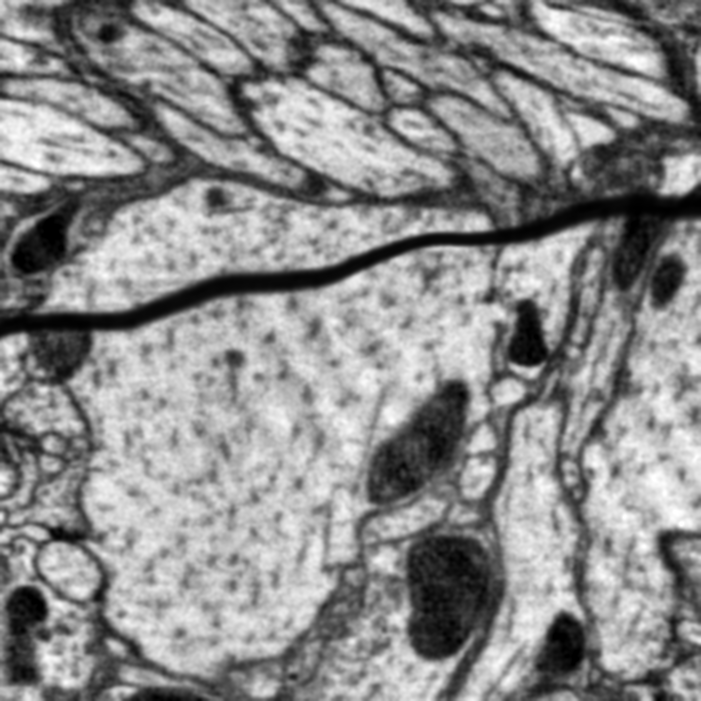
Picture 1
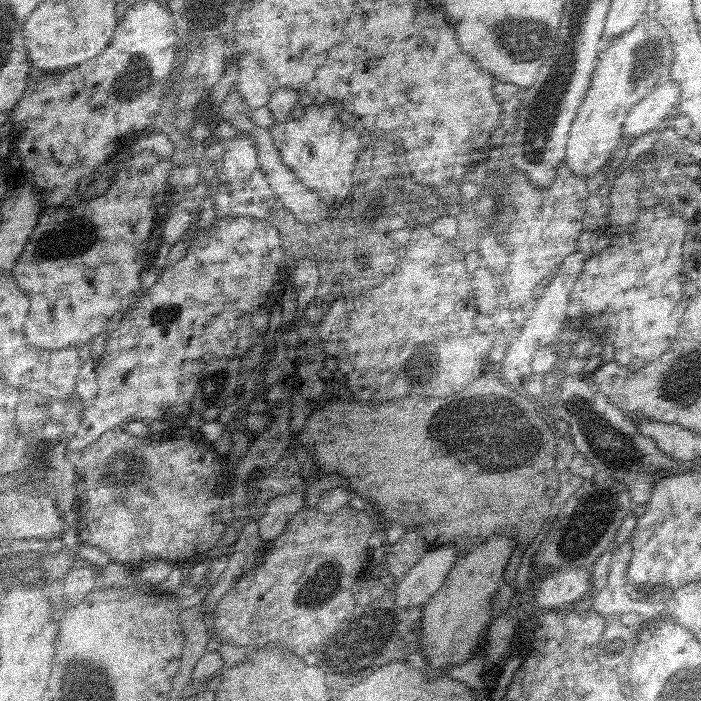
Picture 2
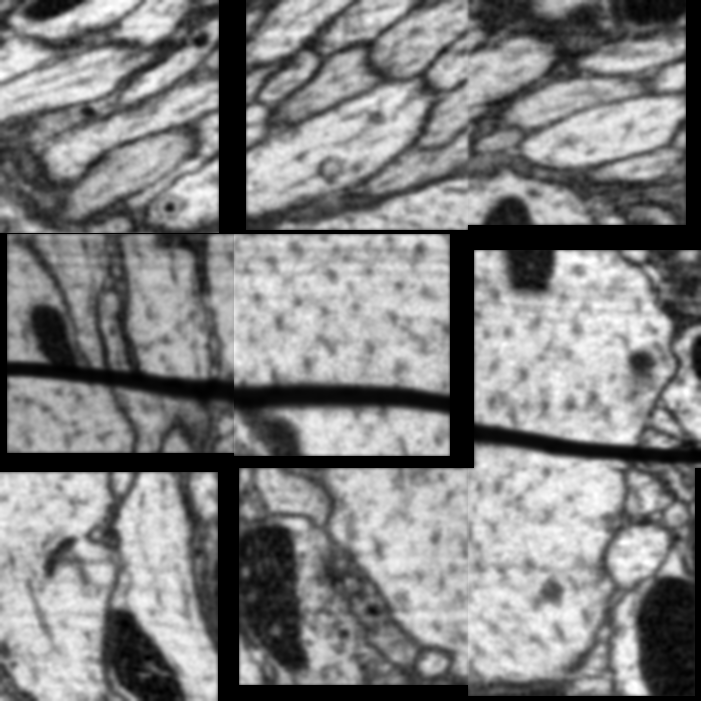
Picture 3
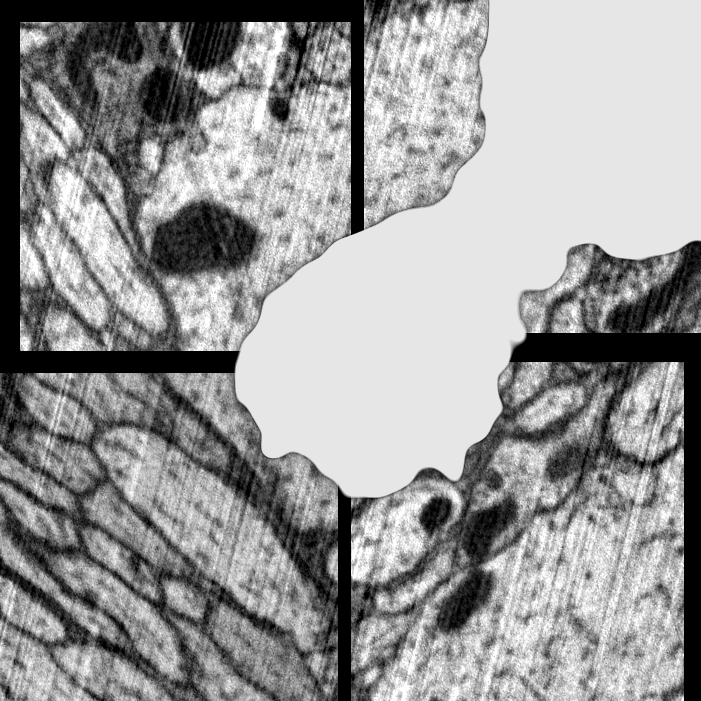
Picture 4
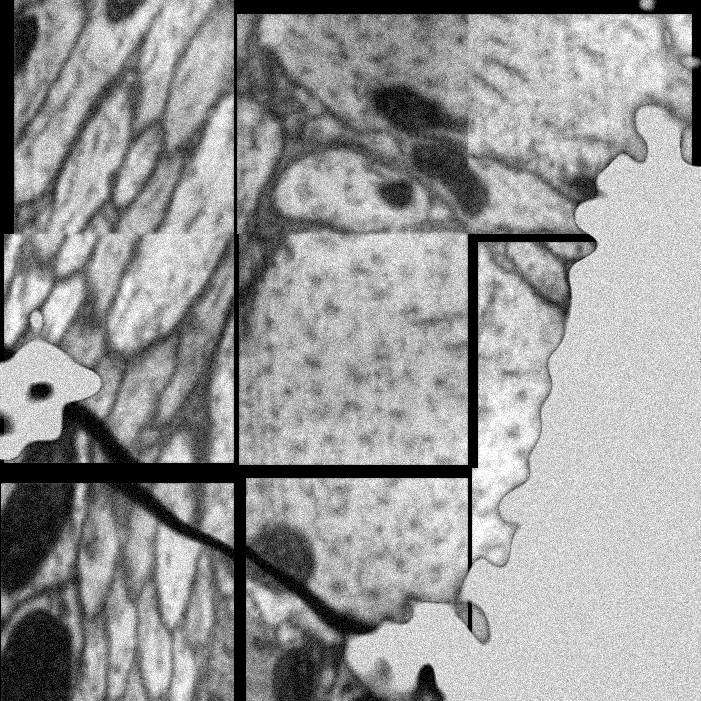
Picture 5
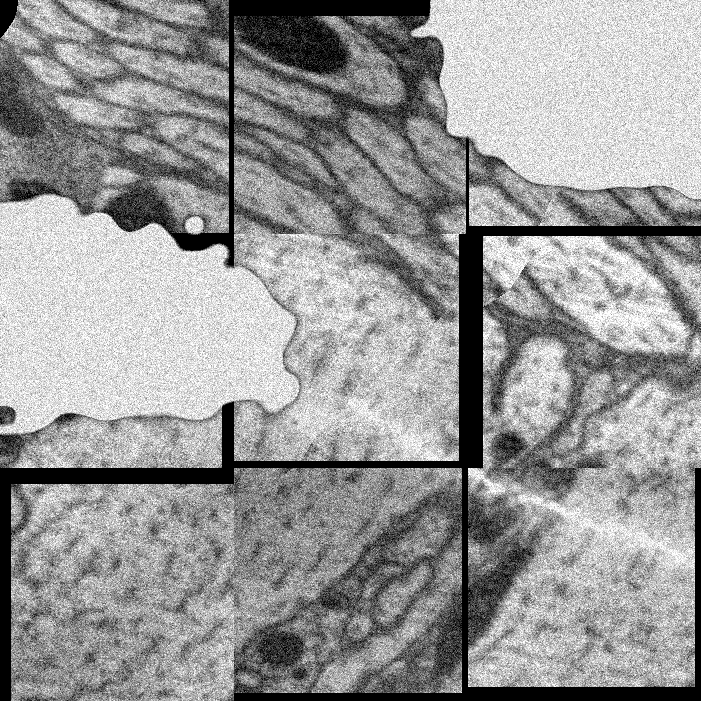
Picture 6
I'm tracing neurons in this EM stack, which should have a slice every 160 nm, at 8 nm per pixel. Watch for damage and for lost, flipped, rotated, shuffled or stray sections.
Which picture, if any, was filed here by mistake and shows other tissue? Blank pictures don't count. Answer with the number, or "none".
2

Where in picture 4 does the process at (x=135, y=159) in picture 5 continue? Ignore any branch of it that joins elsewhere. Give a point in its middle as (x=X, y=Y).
(x=183, y=598)

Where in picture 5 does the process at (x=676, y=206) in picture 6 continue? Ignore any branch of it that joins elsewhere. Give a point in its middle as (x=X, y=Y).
(x=87, y=180)

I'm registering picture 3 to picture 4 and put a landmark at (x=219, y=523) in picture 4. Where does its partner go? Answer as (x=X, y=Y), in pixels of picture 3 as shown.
(x=263, y=193)

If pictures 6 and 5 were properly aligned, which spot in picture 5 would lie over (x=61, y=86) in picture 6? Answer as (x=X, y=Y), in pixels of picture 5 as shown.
(x=170, y=679)

